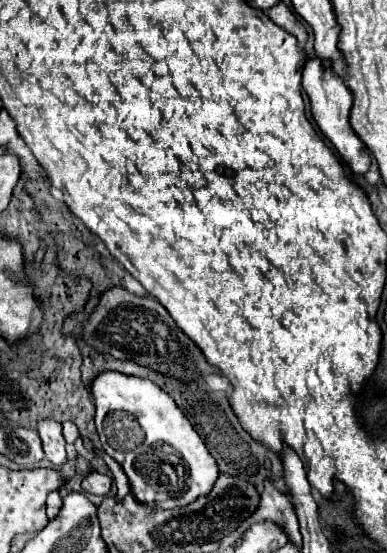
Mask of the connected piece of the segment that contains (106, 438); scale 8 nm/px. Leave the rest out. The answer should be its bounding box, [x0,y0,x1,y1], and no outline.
[90,370,218,508]

